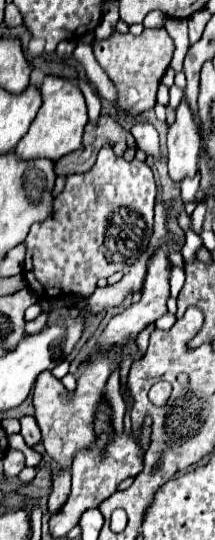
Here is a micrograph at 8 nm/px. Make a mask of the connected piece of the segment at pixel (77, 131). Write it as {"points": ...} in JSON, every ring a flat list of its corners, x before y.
{"points":[[46,76,40,86,40,94,42,94,42,108,36,120,32,122,32,128,26,132,24,140,20,140,20,144,16,146,16,154,22,160,32,160,32,158,60,160,62,156,82,148,84,126,88,124,86,102,76,84,58,76]]}

